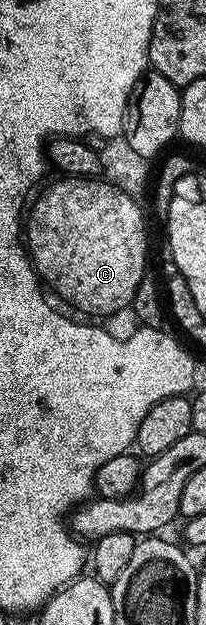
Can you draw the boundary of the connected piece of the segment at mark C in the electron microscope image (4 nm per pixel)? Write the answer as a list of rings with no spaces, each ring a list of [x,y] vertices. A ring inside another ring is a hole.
[[[72,177],[58,178],[58,183],[53,183],[37,200],[33,203],[33,212],[28,212],[27,226],[24,228],[23,235],[27,240],[27,250],[29,257],[33,261],[34,267],[37,268],[38,276],[42,280],[49,279],[49,283],[70,303],[73,307],[78,307],[81,311],[86,311],[89,315],[113,315],[116,311],[121,311],[132,304],[135,297],[135,289],[139,289],[139,281],[147,273],[145,267],[145,219],[141,216],[141,207],[136,198],[121,192],[119,188],[113,187],[112,184],[102,181],[97,177],[88,179],[74,179]]]

